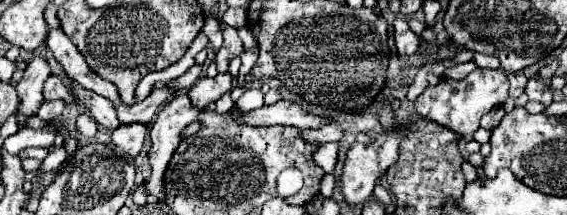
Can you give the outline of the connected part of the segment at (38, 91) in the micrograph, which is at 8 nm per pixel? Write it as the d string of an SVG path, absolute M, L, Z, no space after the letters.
M36 56L32 58L32 62L26 66L24 70L24 76L22 80L18 82L16 90L18 90L18 96L22 98L22 106L18 108L18 112L22 114L18 118L18 124L20 128L24 126L24 120L26 116L34 114L38 110L38 106L42 104L42 88L44 88L44 82L46 78L50 76L50 64L46 58L42 56Z

